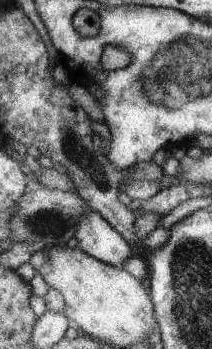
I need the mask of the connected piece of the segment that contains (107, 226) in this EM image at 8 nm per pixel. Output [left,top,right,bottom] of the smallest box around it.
[75,210,133,269]

